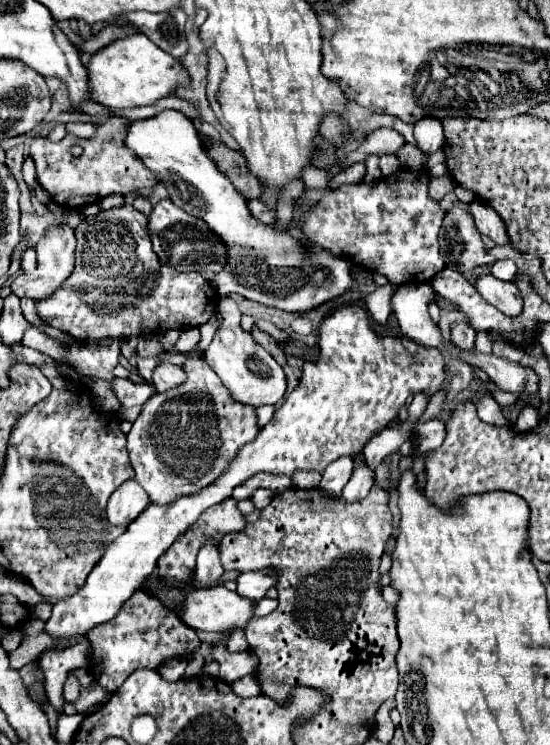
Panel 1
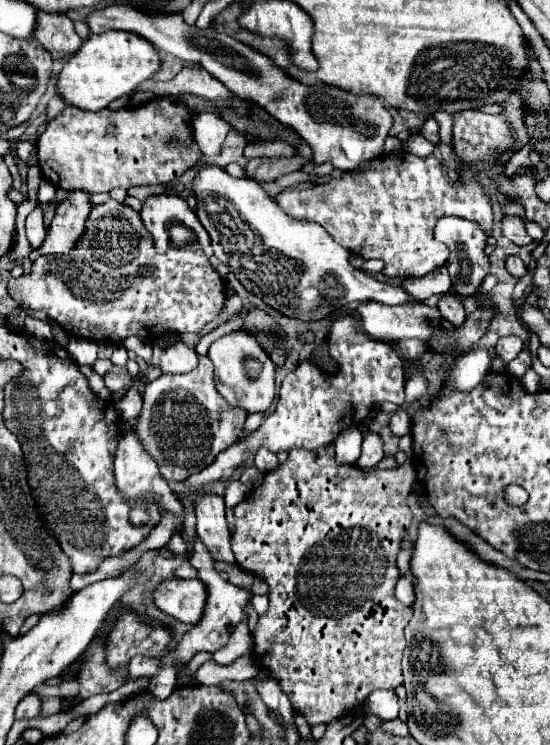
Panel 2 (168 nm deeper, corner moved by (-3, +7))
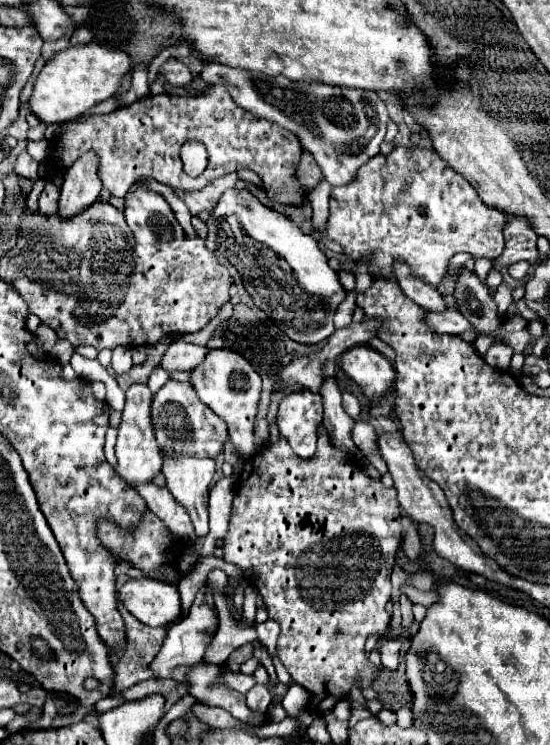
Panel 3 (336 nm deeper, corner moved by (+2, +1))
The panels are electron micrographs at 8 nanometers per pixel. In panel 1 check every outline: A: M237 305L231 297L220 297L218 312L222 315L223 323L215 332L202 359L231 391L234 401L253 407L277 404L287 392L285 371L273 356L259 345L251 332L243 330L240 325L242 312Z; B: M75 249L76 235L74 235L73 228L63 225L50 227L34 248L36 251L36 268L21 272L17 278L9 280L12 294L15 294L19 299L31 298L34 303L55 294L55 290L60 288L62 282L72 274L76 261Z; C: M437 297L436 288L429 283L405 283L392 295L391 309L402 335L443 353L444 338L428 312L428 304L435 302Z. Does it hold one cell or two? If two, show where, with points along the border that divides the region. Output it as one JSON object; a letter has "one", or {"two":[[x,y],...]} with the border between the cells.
{"A":"one","B":"one","C":"one"}

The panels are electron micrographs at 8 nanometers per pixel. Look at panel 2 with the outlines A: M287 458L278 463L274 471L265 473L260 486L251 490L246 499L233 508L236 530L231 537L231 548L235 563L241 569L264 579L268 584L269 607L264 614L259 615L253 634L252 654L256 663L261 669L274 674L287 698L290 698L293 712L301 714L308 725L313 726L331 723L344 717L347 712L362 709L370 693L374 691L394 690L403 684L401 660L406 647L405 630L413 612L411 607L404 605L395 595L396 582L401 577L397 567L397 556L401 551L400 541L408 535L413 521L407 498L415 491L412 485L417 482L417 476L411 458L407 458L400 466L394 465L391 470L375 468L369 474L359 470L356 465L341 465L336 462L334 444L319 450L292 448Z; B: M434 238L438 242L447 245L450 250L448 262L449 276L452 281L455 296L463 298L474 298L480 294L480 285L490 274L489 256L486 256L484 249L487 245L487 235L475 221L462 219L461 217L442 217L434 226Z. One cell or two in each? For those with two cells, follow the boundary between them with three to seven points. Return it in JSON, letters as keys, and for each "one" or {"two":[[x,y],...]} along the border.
{"A":"one","B":"one"}

